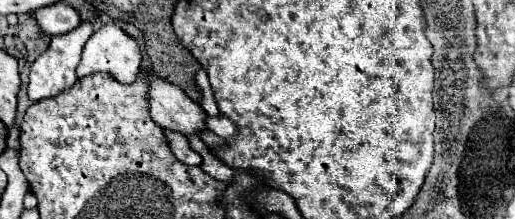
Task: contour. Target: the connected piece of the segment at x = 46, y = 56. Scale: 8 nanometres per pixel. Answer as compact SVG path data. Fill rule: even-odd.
M81 22L75 30L67 32L67 34L59 34L59 36L53 36L49 48L33 62L31 66L31 72L29 72L29 86L27 86L27 98L31 102L39 102L43 98L49 98L49 96L57 96L59 92L67 90L71 84L77 82L77 76L75 76L75 68L79 64L79 58L81 58L81 50L89 38L89 34L93 34L93 24L91 22Z

